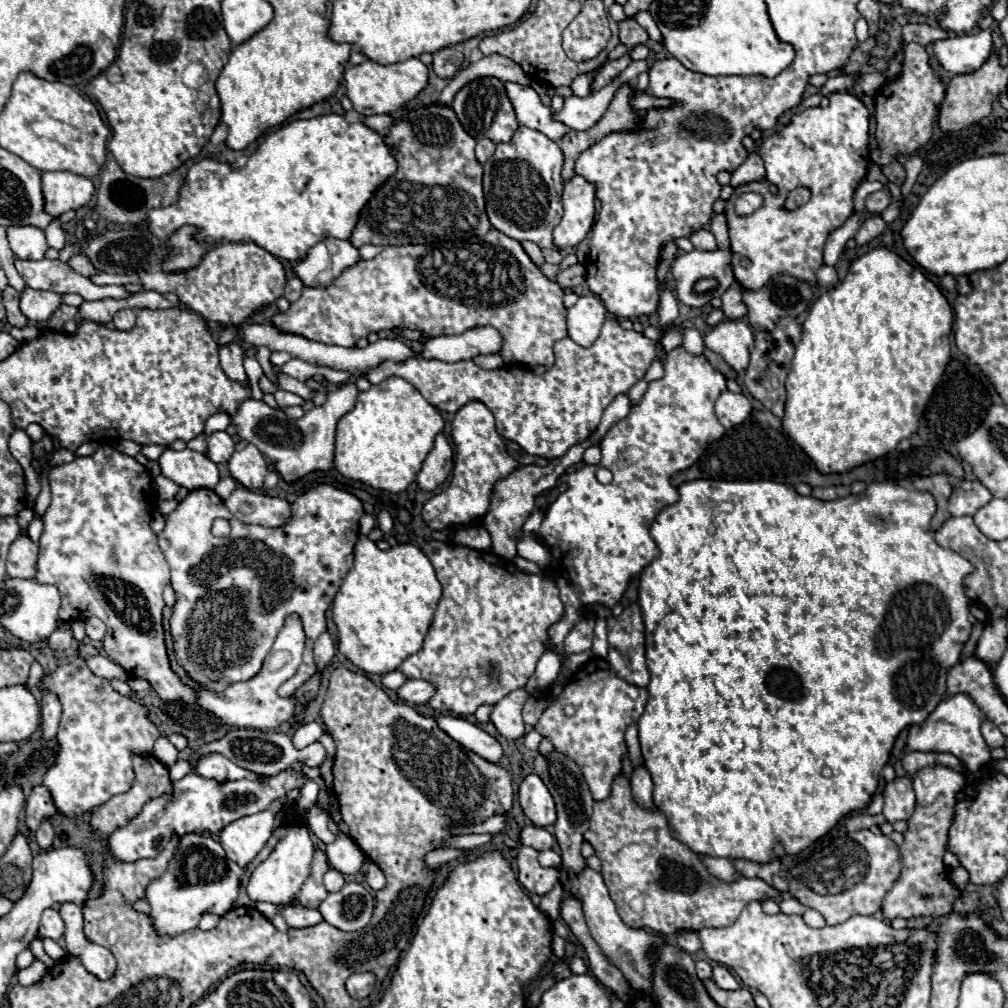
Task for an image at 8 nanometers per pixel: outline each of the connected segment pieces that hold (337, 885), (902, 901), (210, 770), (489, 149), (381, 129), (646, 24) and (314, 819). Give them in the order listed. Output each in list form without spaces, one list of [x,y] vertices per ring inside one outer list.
[[[328,870],[324,874],[324,886],[328,892],[338,892],[344,886],[344,876],[338,870]]]
[[[928,766],[912,776],[916,790],[916,812],[908,820],[904,842],[898,846],[902,872],[892,890],[882,900],[884,920],[932,916],[940,918],[952,912],[954,902],[960,898],[960,890],[950,882],[948,868],[944,866],[944,852],[948,846],[948,830],[954,822],[956,796],[966,786],[964,774],[946,766]]]
[[[206,756],[206,760],[200,760],[196,764],[196,774],[200,774],[202,778],[208,780],[216,780],[216,782],[226,782],[226,780],[266,780],[268,776],[260,776],[256,772],[244,770],[240,766],[236,766],[234,762],[226,760],[224,756]]]
[[[488,138],[478,140],[478,144],[476,144],[476,158],[478,158],[478,162],[484,164],[494,154],[494,148],[496,148],[496,144],[492,140],[488,140]]]
[[[372,114],[372,116],[362,116],[360,118],[368,128],[372,128],[372,130],[376,130],[378,134],[386,134],[388,132],[388,128],[395,122],[394,116],[388,116],[388,114],[384,114],[384,116],[378,116],[378,114]]]
[[[638,12],[638,16],[634,16],[634,18],[636,18],[636,22],[638,22],[642,28],[648,30],[648,34],[650,34],[650,38],[652,38],[654,42],[662,44],[662,34],[660,34],[656,22],[652,20],[652,16],[650,16],[648,12]]]
[[[314,806],[314,808],[308,812],[306,826],[312,828],[314,834],[316,834],[322,842],[326,842],[326,844],[334,842],[334,834],[328,830],[328,814],[322,812],[320,806]]]

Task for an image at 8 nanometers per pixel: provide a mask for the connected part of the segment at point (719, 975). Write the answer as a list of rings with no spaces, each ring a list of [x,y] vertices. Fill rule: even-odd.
[[[716,964],[714,966],[714,982],[720,986],[720,988],[724,988],[724,990],[736,990],[736,988],[740,988],[740,984],[736,982],[736,978],[732,976],[732,972],[728,970],[728,968],[724,968],[724,966],[720,966],[720,964]]]

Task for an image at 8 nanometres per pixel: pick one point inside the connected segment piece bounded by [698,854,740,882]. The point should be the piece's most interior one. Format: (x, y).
(722, 868)

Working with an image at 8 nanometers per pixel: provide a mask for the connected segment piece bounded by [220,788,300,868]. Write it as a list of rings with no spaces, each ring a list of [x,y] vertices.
[[[298,788],[290,790],[286,796],[272,802],[268,810],[238,818],[232,824],[228,824],[220,832],[220,844],[226,850],[226,856],[244,868],[250,862],[250,858],[254,858],[262,850],[266,840],[270,838],[272,826],[274,826],[274,816],[286,804],[294,804],[298,796],[300,796]]]

